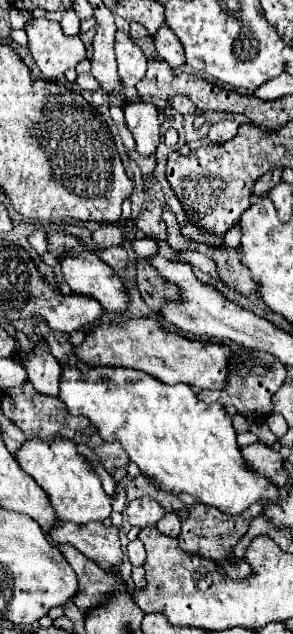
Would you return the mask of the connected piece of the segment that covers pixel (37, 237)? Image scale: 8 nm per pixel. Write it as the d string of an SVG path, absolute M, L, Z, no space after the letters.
M36 230L29 236L29 244L40 255L48 252L48 245L46 242L46 232L43 230Z

